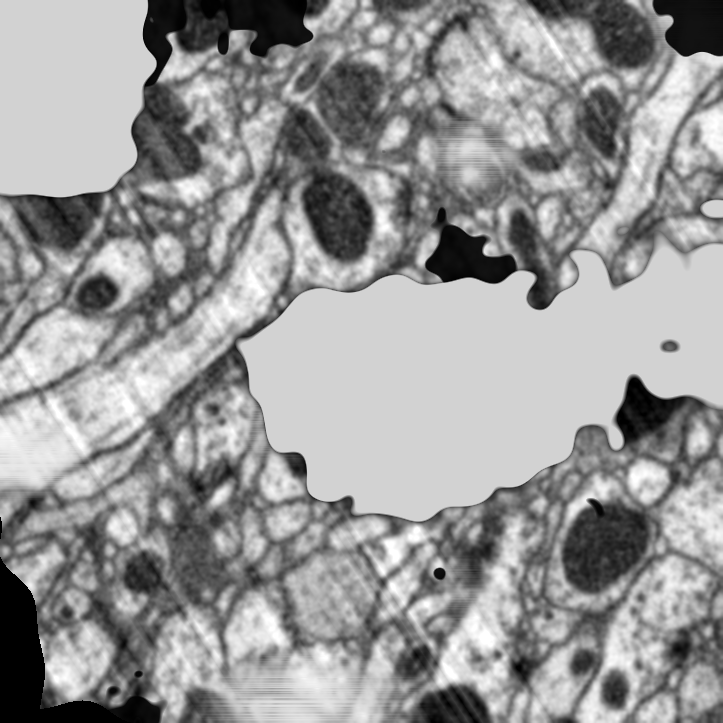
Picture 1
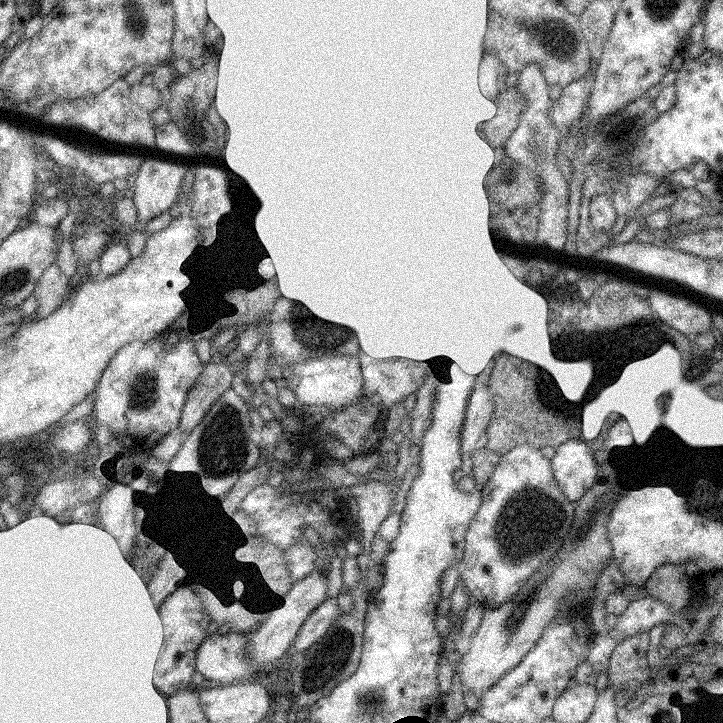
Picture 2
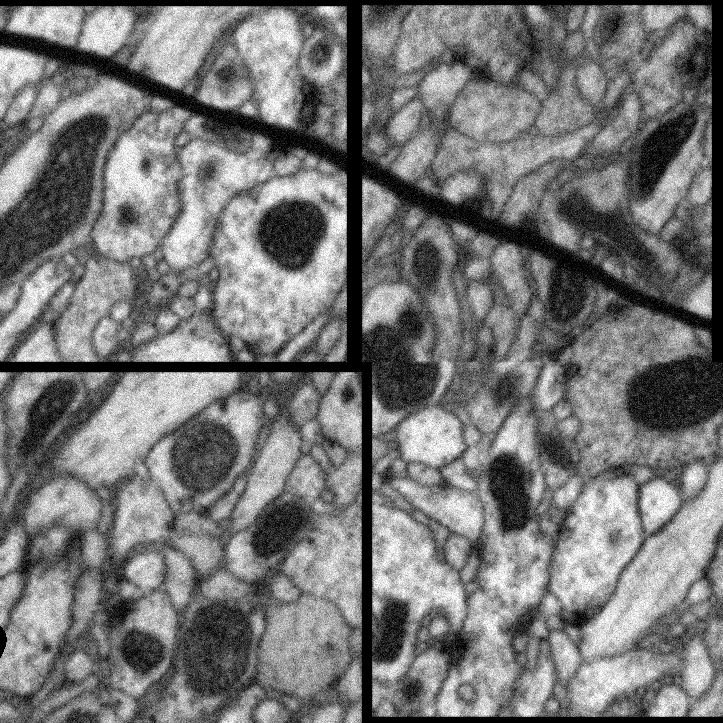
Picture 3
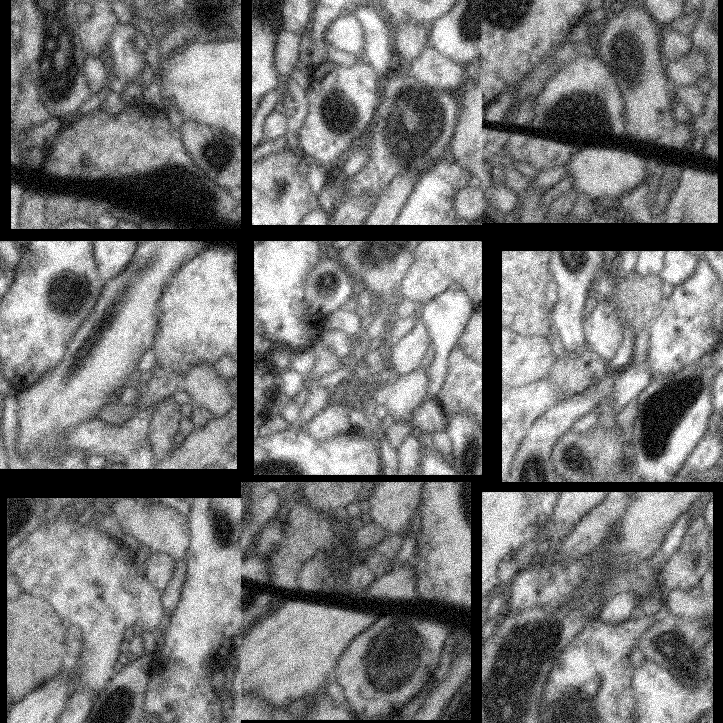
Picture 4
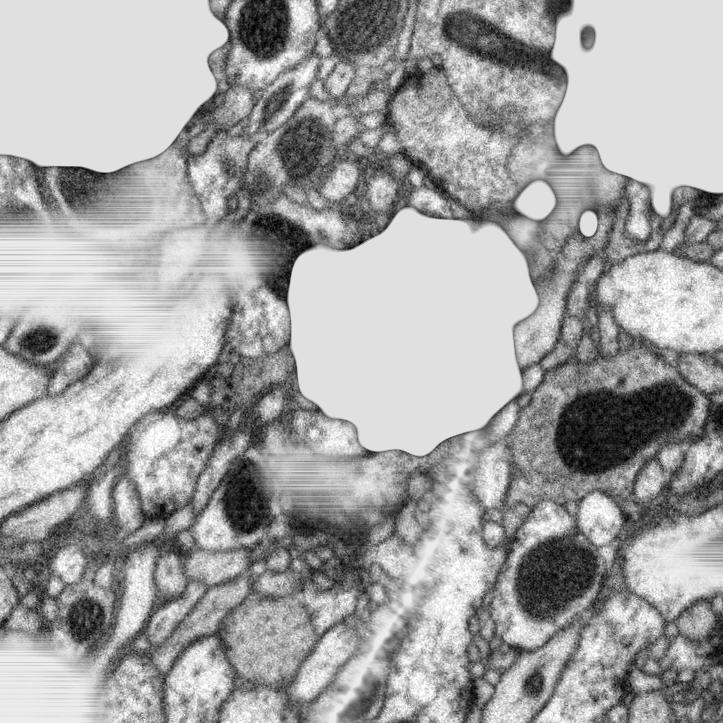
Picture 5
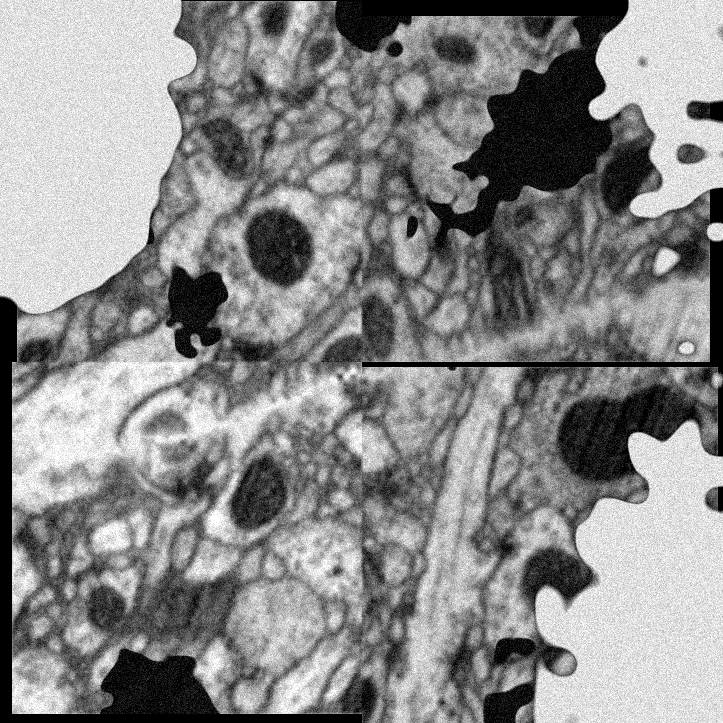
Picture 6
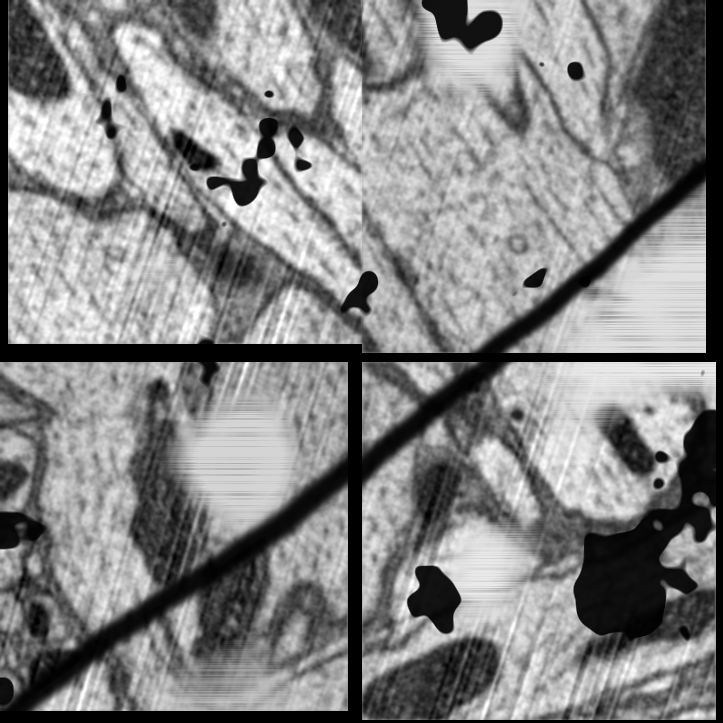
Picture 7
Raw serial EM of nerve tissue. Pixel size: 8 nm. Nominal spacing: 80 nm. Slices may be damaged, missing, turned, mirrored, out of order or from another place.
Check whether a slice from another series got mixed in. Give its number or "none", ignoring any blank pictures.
7

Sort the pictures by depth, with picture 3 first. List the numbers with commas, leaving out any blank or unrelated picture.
3, 4, 6, 2, 5, 1

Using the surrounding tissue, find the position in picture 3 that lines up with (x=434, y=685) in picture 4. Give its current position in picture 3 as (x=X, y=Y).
(x=247, y=487)

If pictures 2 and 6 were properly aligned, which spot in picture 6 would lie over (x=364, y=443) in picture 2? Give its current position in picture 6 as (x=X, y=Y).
(x=388, y=501)

